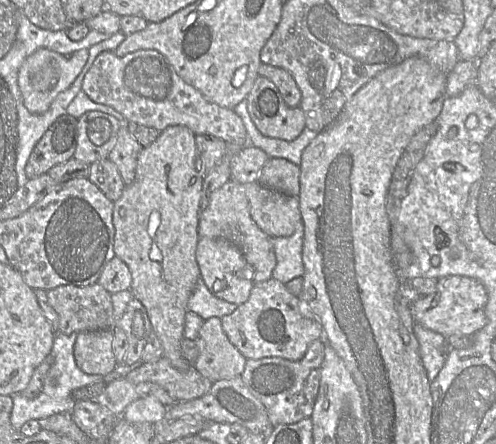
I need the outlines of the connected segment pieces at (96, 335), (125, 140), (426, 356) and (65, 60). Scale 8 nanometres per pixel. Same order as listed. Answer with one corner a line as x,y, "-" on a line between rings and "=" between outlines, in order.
112,329
79,332
74,345
77,366
86,374
105,376
118,362
113,351
=
124,123
108,158
117,166
126,186
135,180
138,157
142,149
143,147
131,135
=
414,321
414,334
419,343
420,357
429,381
433,381
442,369
447,355
446,337
=
41,48
28,56
19,69
18,85
25,107
34,114
46,112
54,99
77,78
88,60
88,49
80,49
70,55

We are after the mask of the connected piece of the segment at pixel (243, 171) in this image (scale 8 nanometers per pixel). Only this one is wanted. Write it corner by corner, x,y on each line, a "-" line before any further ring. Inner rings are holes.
255,146
240,150
231,161
231,180
241,184
259,181
260,173
271,158

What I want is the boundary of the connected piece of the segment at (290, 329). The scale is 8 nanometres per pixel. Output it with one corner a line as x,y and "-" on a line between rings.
274,278
254,283
248,300
220,319
227,338
246,359
279,357
298,361
310,343
324,338
318,319
308,312
298,297
288,292
285,284

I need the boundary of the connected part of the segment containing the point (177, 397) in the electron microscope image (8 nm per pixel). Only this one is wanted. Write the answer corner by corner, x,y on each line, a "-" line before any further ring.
163,356
156,361
143,363
124,378
133,384
154,383
164,389
176,402
200,398
210,390
213,384
193,365
186,371
181,371
174,368

